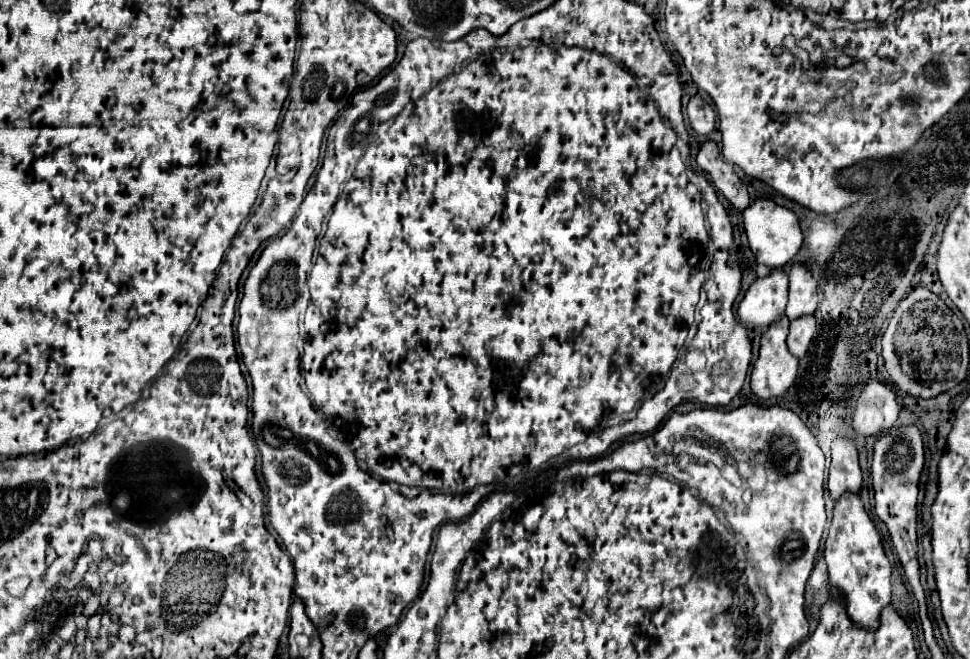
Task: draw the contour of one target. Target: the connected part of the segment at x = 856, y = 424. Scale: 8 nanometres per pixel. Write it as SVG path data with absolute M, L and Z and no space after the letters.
M867 379L853 415L853 429L865 437L887 433L895 425L897 413L899 405L895 393L881 381Z

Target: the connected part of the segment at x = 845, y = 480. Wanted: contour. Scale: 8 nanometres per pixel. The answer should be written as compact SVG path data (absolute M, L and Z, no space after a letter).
M835 439L831 443L831 467L829 467L829 493L833 501L839 501L845 493L857 495L861 489L861 469L857 449L851 439Z

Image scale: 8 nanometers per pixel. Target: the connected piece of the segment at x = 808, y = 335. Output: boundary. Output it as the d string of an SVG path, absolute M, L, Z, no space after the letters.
M799 317L791 323L789 335L787 335L787 347L795 357L803 357L809 349L809 343L815 335L815 317Z

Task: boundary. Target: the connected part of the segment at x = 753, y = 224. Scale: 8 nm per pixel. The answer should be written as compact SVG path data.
M771 199L753 201L743 211L743 223L745 223L745 233L747 233L747 239L749 239L749 247L755 253L757 263L769 267L771 271L781 269L801 249L803 233L801 233L801 227L799 227L799 221L797 221L795 213L789 211L787 207L781 207L781 205L773 203Z

